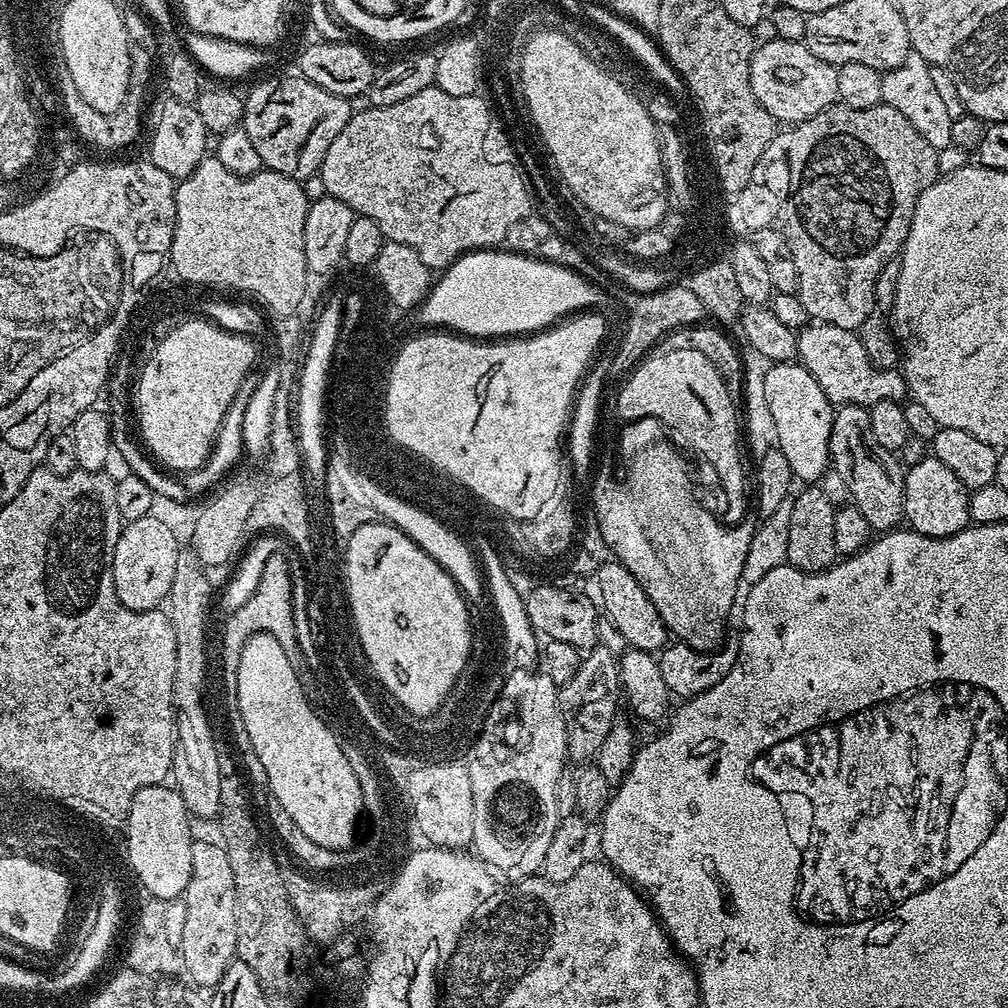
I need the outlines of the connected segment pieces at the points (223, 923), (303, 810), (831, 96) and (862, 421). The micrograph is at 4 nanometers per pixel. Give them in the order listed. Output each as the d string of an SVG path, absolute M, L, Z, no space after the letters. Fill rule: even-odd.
M193 843L190 854L190 882L186 882L183 898L186 902L186 922L183 923L182 940L178 953L184 959L184 968L188 971L187 979L201 989L215 989L216 983L226 974L236 956L236 943L238 942L238 922L234 919L234 870L230 870L230 858L226 854L223 843L200 844Z
M257 632L244 644L234 672L234 686L240 692L237 705L241 710L242 721L245 722L247 733L251 733L255 753L266 770L270 790L278 802L282 802L282 810L286 810L286 814L290 814L290 818L298 822L302 834L306 834L306 838L310 838L312 842L339 850L351 849L356 827L360 824L360 816L362 818L365 811L363 790L335 734L305 696L298 674L286 658L286 650L282 650L282 646L273 636L266 632Z
M779 38L759 45L752 53L750 62L750 86L754 90L754 98L762 102L762 106L775 120L785 125L795 126L801 120L809 120L814 114L832 107L838 100L837 65L822 62L822 58L814 58L808 47L799 40L781 40Z
M841 404L835 409L830 430L828 454L834 469L842 474L851 503L866 517L873 533L893 531L904 520L904 473L897 453L886 450L870 430L870 414L862 404Z

